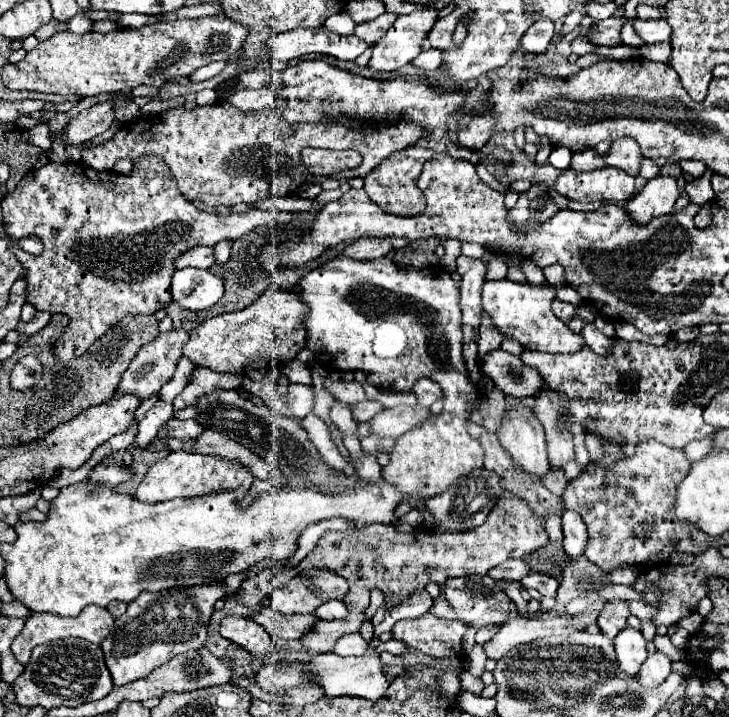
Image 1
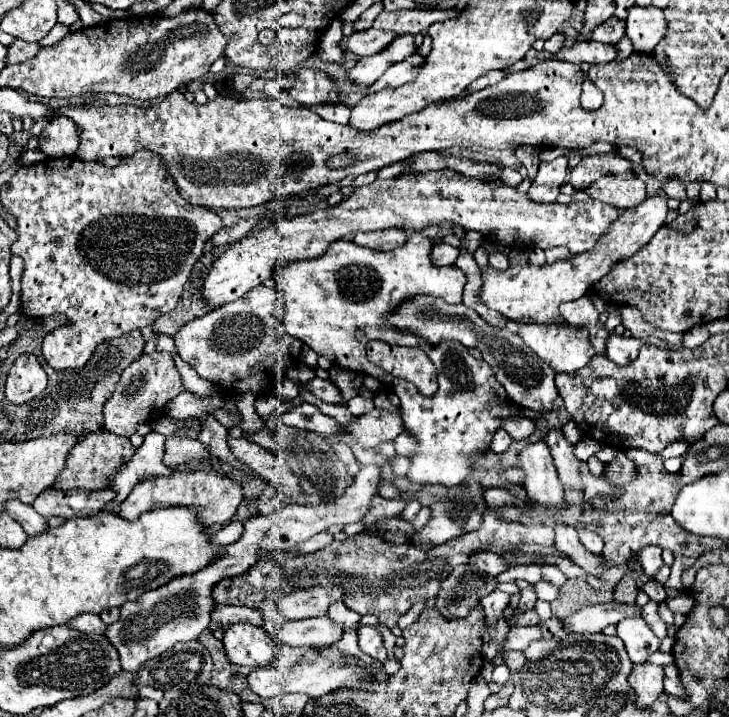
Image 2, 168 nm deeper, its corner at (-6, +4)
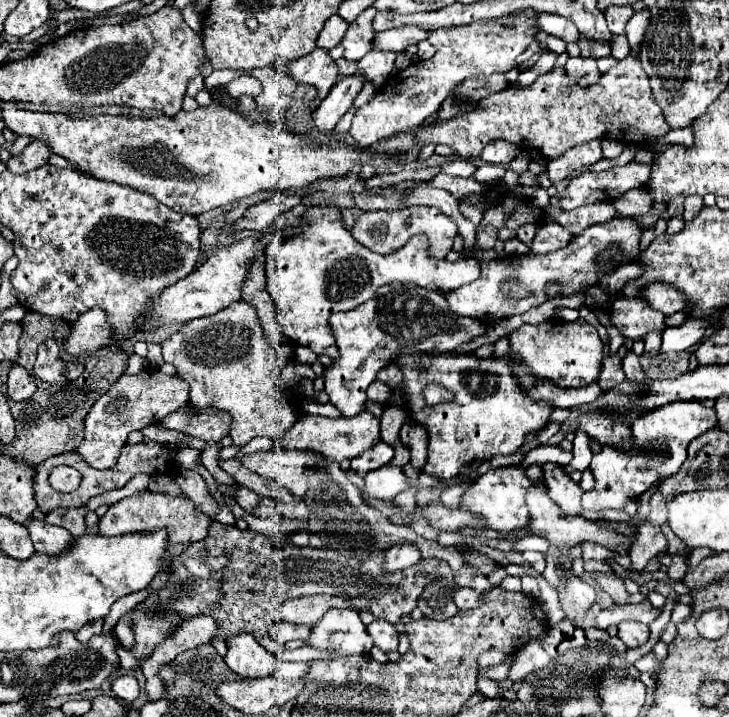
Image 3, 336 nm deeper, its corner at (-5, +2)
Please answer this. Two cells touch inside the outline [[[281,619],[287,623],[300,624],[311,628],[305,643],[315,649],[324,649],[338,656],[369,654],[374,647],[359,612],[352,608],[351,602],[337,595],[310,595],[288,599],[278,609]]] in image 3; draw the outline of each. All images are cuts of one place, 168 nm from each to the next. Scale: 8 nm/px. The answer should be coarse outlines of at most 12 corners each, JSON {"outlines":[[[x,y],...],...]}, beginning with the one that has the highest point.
{"outlines":[[[337,595],[286,600],[278,614],[312,628],[333,608],[352,608]],[[333,608],[305,643],[338,656],[374,647],[359,612]]]}

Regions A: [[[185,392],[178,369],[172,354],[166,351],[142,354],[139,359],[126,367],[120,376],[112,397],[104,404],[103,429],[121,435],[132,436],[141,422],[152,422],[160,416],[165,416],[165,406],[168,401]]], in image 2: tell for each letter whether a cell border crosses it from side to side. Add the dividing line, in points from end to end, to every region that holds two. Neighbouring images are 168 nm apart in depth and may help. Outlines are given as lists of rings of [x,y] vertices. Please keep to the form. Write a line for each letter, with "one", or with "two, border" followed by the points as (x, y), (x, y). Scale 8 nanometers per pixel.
A: one

